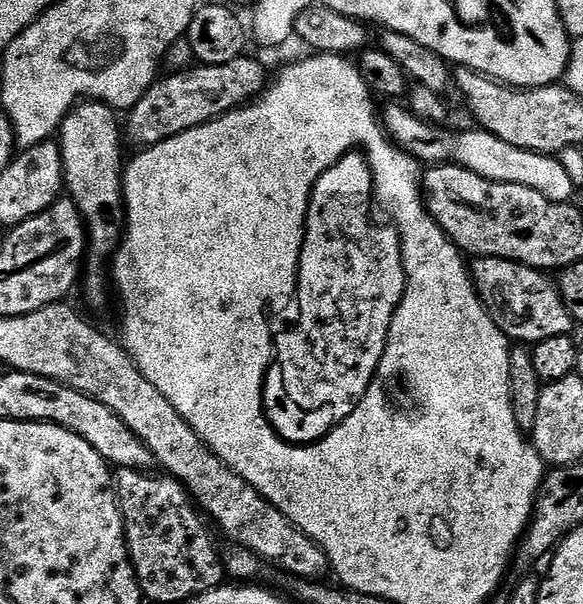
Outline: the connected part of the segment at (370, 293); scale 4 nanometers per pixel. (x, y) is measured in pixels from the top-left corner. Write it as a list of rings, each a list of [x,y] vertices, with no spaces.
[[[357,152],[354,153],[327,172],[326,178],[323,178],[322,182],[317,186],[317,193],[315,193],[314,210],[311,210],[309,233],[305,237],[304,244],[306,250],[304,255],[306,262],[302,262],[302,283],[304,288],[300,291],[302,298],[306,298],[306,302],[302,302],[302,306],[306,306],[306,310],[310,310],[310,318],[314,318],[314,322],[310,322],[310,326],[306,326],[306,354],[282,354],[282,366],[284,366],[284,374],[286,374],[286,392],[288,392],[290,402],[288,400],[278,400],[280,410],[274,410],[276,412],[274,422],[278,424],[278,428],[282,428],[282,434],[286,434],[288,438],[294,438],[295,440],[326,438],[335,429],[332,423],[339,417],[340,410],[338,410],[338,398],[334,395],[338,390],[338,378],[334,374],[355,374],[356,377],[363,378],[363,380],[373,378],[386,351],[386,335],[406,291],[406,269],[402,263],[401,238],[399,238],[398,234],[390,234],[390,230],[374,230],[373,227],[368,226],[366,198],[369,198],[370,177],[366,166],[367,163],[363,156]]]

